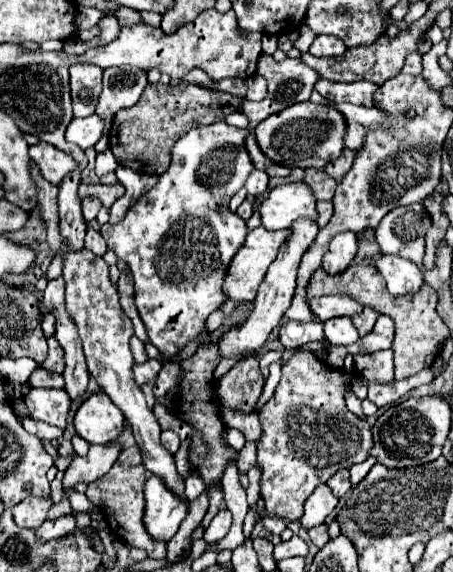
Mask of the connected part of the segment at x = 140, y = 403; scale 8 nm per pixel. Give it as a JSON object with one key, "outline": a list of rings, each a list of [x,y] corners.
{"outline":[[[86,249],[78,251],[78,253],[68,253],[64,259],[66,259],[64,261],[66,309],[78,325],[78,333],[84,343],[84,355],[86,355],[90,375],[98,381],[98,385],[112,399],[112,403],[116,403],[118,409],[124,411],[124,417],[130,423],[134,439],[142,451],[142,463],[144,463],[146,471],[160,477],[166,483],[168,491],[172,491],[180,499],[186,499],[184,497],[184,477],[176,469],[174,455],[170,455],[162,447],[160,425],[158,425],[154,413],[146,407],[144,395],[132,379],[134,359],[132,359],[128,341],[134,335],[134,329],[132,329],[130,317],[122,311],[122,307],[118,303],[118,291],[110,283],[106,261]]]}

